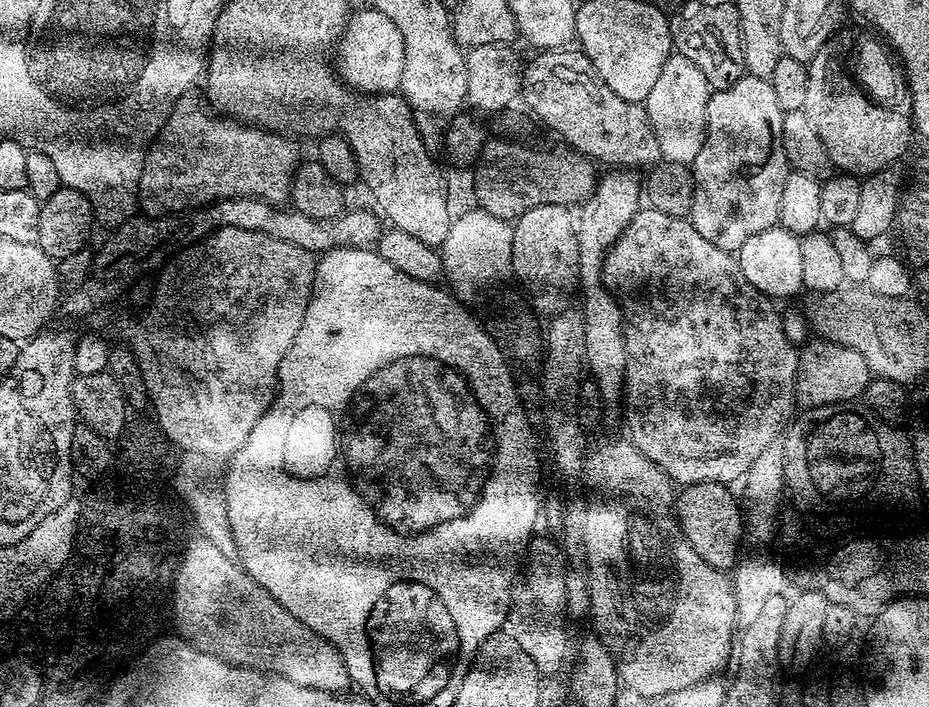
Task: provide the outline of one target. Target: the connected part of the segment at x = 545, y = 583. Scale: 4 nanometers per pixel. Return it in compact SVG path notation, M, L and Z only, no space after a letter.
M533 539L530 544L532 553L528 556L528 565L524 568L524 577L519 577L513 587L512 598L506 613L506 624L512 633L514 642L530 654L534 666L542 674L556 672L564 664L564 654L568 644L564 634L564 616L568 612L566 598L566 567L561 553L548 540Z

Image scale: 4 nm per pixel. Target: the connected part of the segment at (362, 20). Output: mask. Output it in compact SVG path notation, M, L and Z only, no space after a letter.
M377 8L353 11L334 49L334 68L339 79L360 94L392 94L399 89L404 47L398 28Z

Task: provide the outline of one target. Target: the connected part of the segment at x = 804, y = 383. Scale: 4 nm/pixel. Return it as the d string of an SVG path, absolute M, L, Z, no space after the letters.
M823 338L815 342L809 343L798 356L795 403L804 404L800 406L805 409L821 408L827 404L848 404L855 401L852 400L855 396L863 397L870 379L870 369L866 358L862 358L862 354L846 346L832 344Z

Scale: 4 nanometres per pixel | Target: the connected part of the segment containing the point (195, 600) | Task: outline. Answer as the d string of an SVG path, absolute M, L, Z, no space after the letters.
M198 535L184 557L176 585L176 614L180 628L200 647L208 647L210 653L222 649L225 656L239 660L243 668L273 672L314 690L349 691L346 662L336 647L294 618L248 572L240 575L204 536Z

